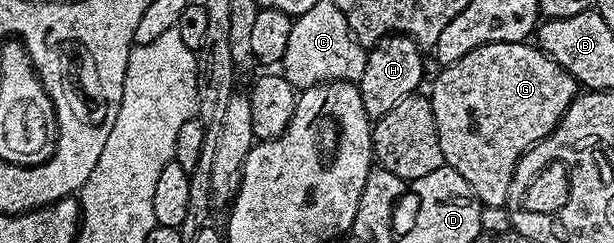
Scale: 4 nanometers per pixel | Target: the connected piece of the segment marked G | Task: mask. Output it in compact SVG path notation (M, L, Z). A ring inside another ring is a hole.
M494 41L482 45L457 59L457 63L442 66L438 71L429 98L444 164L473 187L475 197L488 210L499 209L511 193L511 180L516 180L515 168L519 160L532 152L531 145L538 146L550 137L567 108L574 103L576 79L548 53L527 41Z

